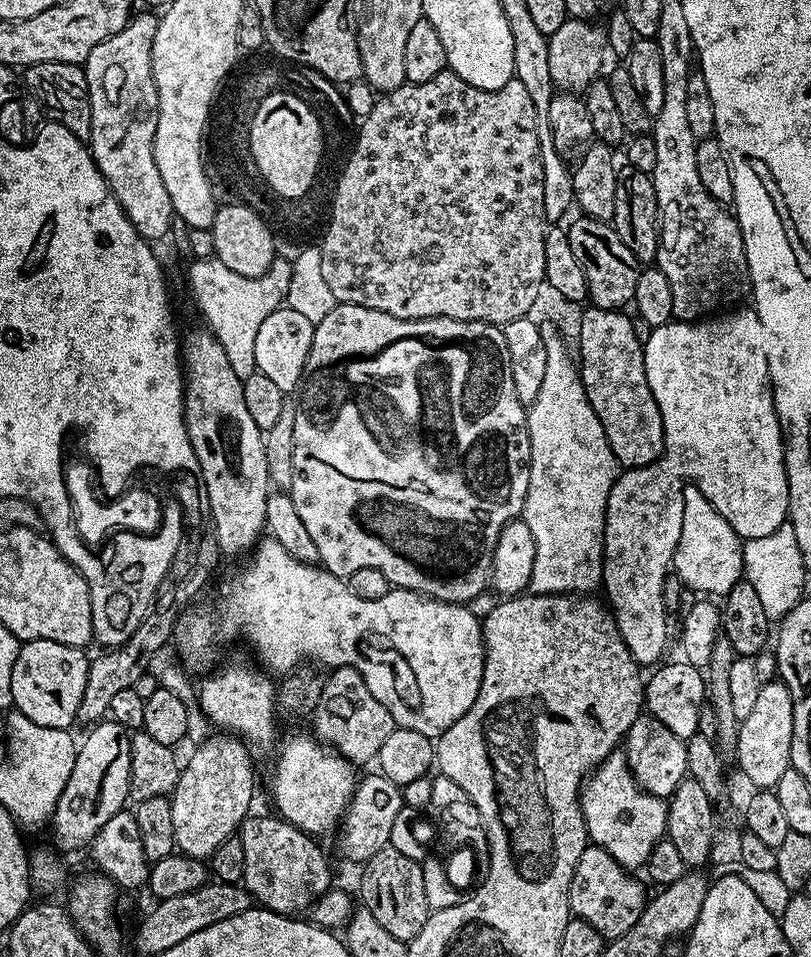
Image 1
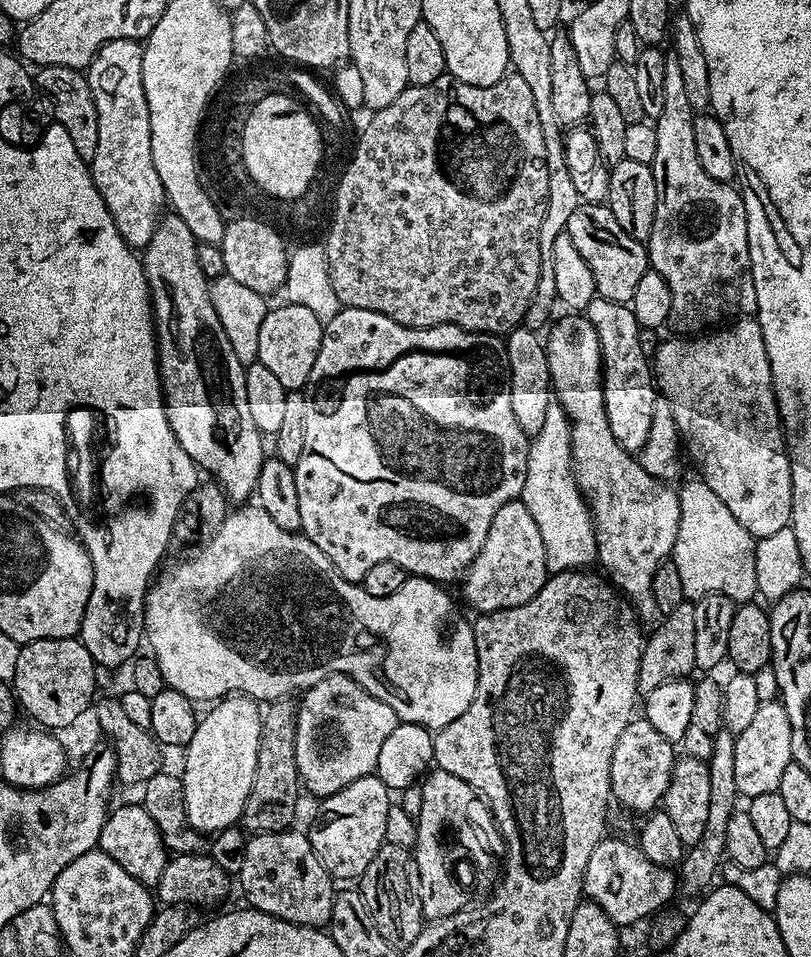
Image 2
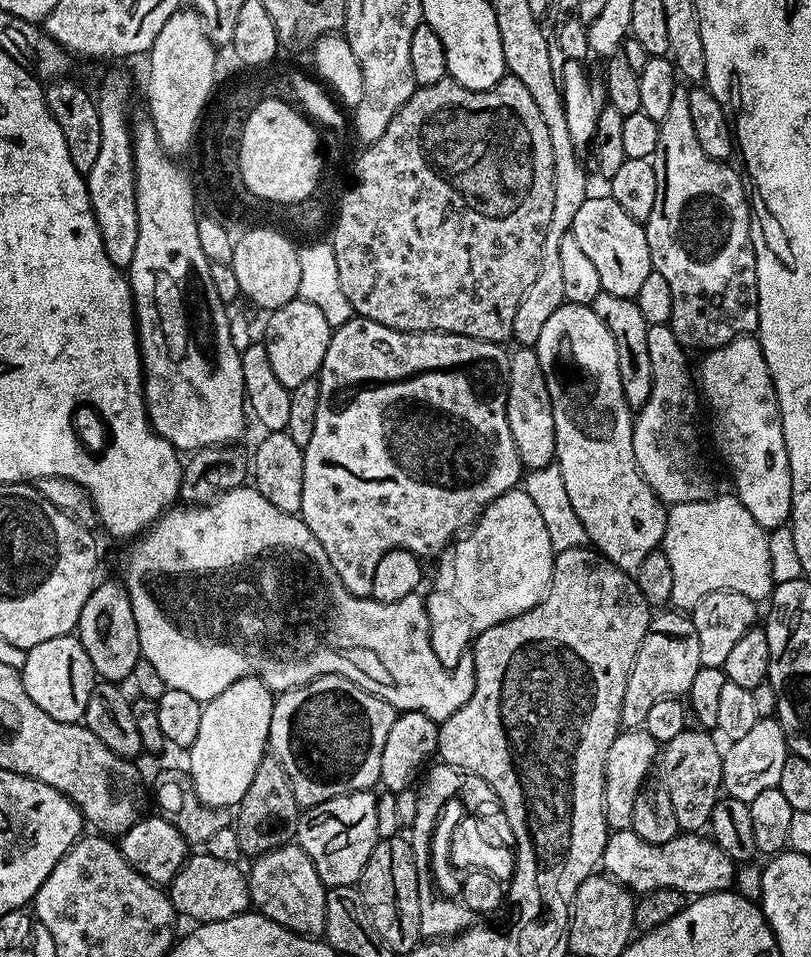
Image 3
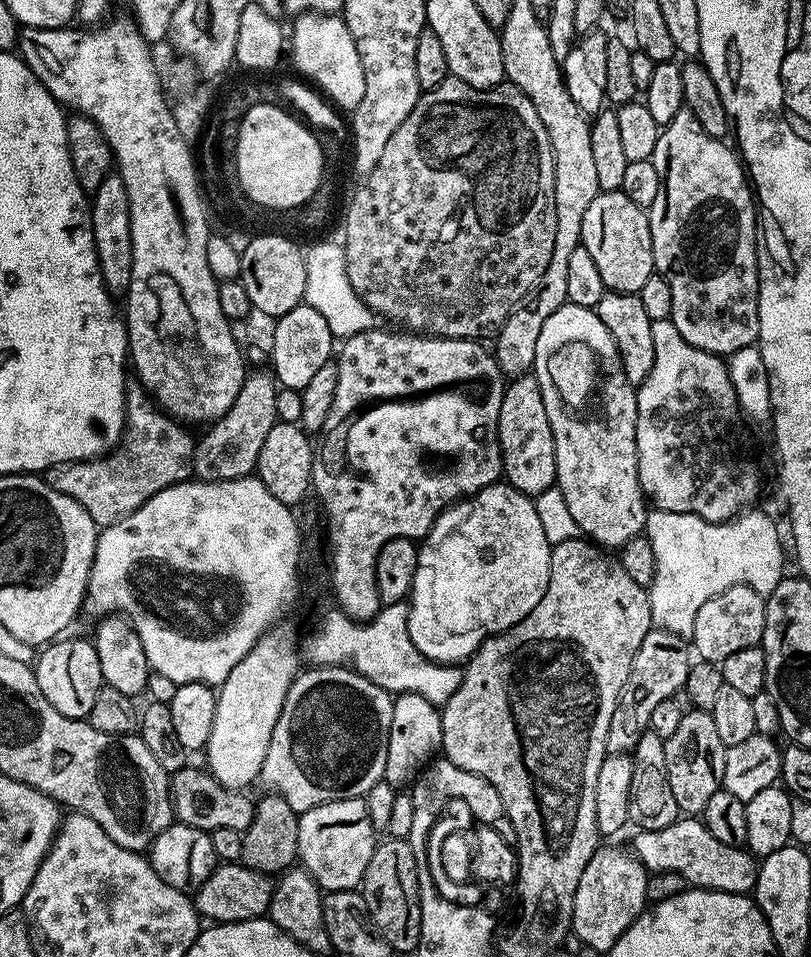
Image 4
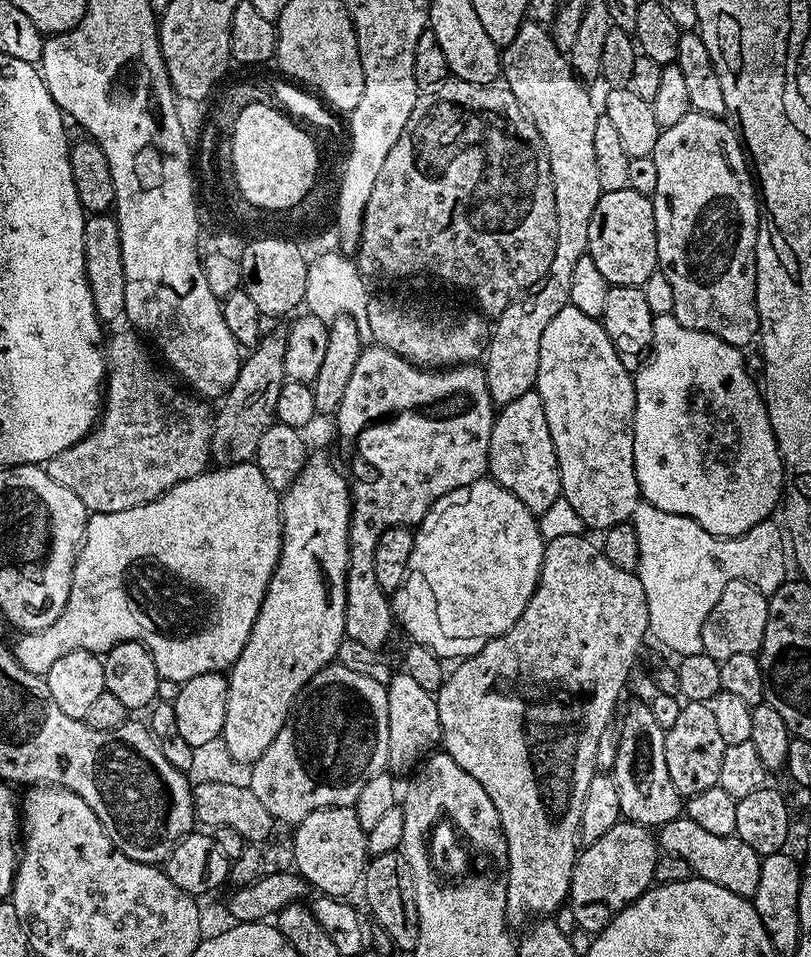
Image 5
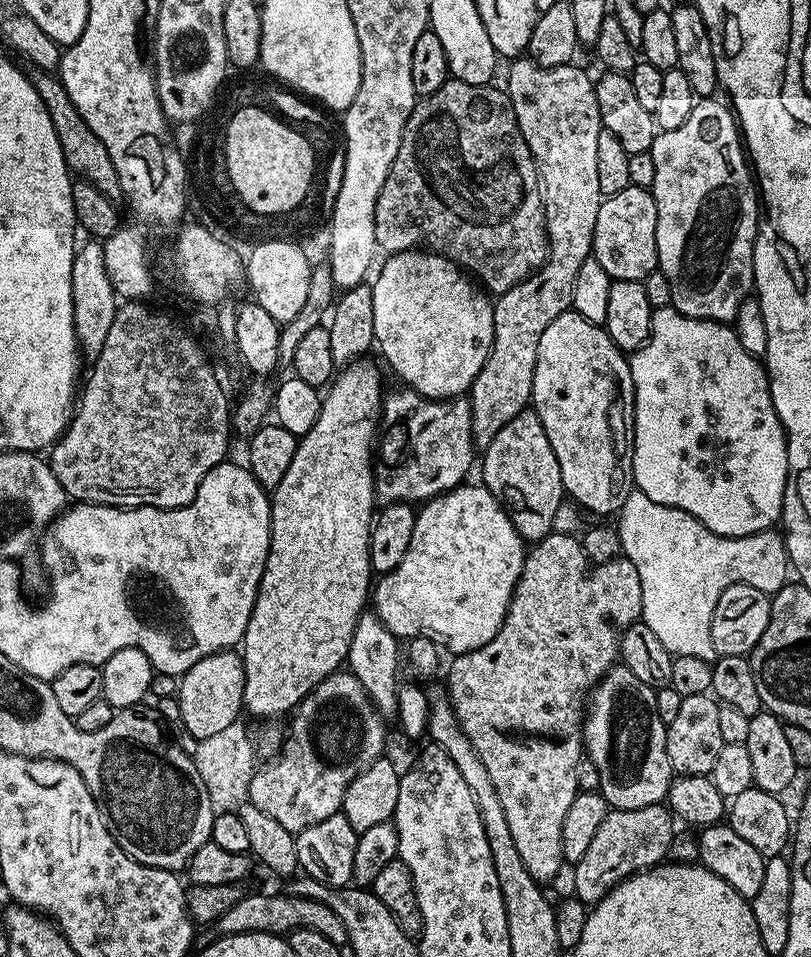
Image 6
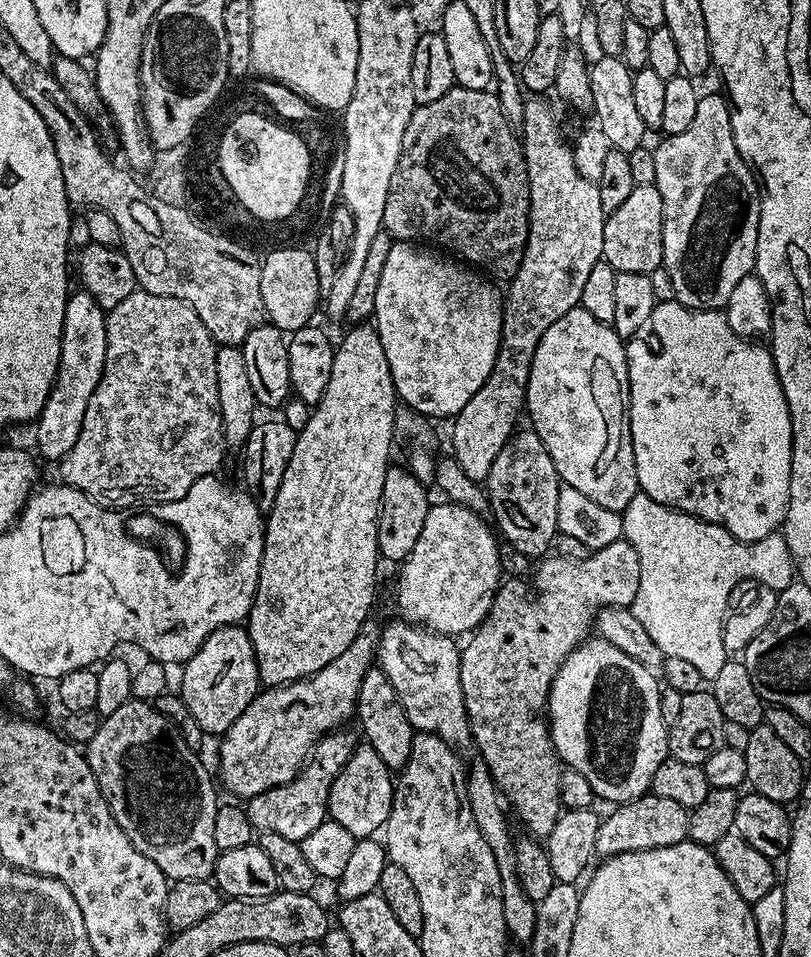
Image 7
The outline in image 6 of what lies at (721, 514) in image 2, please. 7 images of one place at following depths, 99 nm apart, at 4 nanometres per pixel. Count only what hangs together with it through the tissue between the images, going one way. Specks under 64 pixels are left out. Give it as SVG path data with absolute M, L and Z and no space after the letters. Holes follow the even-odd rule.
M633 490L620 507L618 531L623 555L638 570L642 582L642 623L654 632L672 656L717 659L710 642L710 622L718 598L730 586L749 584L769 594L789 583L790 565L784 537L779 531L749 536L719 536L702 522L677 508L662 506L654 498ZM752 544L756 544L756 576L752 576Z

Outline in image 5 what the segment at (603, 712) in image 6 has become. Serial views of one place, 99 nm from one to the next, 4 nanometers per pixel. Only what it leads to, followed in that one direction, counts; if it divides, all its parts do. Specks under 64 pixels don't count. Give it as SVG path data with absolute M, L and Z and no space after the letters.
M647 703L630 705L624 712L624 721L618 725L617 757L614 758L610 771L618 786L621 817L646 824L653 830L675 820L682 812L680 791L674 786L674 782L670 782L670 770L666 770L664 733L665 729L658 726Z

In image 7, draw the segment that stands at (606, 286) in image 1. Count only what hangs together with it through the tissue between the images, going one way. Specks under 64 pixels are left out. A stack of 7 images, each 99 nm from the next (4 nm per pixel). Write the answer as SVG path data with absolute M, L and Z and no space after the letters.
M655 184L634 186L630 195L618 206L618 210L607 213L602 230L602 260L616 272L626 274L650 274L661 268L664 262L664 214L662 194Z

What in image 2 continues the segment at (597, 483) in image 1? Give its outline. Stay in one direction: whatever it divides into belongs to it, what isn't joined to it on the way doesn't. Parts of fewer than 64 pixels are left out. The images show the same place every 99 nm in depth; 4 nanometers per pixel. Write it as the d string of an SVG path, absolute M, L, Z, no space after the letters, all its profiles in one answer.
M553 402L546 410L542 430L531 437L528 445L526 482L520 491L520 500L534 518L542 536L545 564L552 574L584 570L597 563L596 527L592 525L592 511L580 493L572 466L572 423L564 407Z

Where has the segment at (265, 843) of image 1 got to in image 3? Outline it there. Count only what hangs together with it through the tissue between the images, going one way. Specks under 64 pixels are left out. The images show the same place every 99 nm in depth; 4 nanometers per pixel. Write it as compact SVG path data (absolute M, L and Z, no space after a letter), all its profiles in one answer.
M293 842L283 844L280 848L270 850L266 854L255 857L251 861L252 872L247 873L248 892L252 895L251 907L261 912L266 918L278 922L283 928L292 932L299 932L301 936L319 937L326 926L326 898L328 889L325 888L322 878L318 878L318 870L314 870L314 862L302 850L300 845Z

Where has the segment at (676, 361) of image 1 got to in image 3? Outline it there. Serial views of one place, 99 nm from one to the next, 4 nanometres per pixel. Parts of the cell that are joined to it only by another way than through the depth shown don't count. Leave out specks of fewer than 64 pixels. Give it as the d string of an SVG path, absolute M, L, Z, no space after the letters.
M741 335L726 342L721 348L713 348L698 368L698 388L708 399L712 412L716 415L716 428L720 431L720 452L732 471L736 483L734 494L754 514L754 520L766 530L779 528L789 523L792 515L792 479L790 478L790 458L786 454L786 438L782 434L782 418L774 382L766 366L764 351L755 335Z

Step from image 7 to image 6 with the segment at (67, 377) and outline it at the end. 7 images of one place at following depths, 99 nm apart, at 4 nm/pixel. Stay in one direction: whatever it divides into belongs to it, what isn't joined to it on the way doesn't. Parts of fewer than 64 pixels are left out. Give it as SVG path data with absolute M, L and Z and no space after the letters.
M88 238L77 247L74 266L70 270L70 286L74 298L74 330L76 343L80 351L89 361L96 361L110 334L110 326L114 323L114 314L118 307L118 297L110 282L110 274L106 274L106 258L104 245L95 238Z

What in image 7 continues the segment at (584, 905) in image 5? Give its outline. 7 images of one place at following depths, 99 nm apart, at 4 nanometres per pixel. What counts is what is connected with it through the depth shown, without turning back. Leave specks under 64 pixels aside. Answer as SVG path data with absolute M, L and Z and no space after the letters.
M645 794L636 800L615 805L611 811L612 813L609 816L605 815L600 822L596 843L597 857L607 858L627 852L654 850L662 846L674 846L688 839L689 809L682 807L679 802L674 802L671 798L658 798Z

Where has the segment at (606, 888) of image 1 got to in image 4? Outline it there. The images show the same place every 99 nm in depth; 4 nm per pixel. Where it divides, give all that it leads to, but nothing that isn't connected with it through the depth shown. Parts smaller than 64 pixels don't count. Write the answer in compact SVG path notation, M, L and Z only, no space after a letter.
M677 818L662 830L640 830L630 843L631 851L644 863L649 873L673 872L689 885L709 888L715 892L748 894L756 886L757 857L747 847L735 848L718 842L700 818Z

